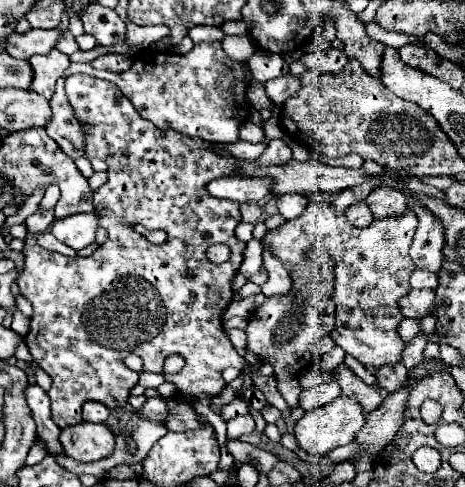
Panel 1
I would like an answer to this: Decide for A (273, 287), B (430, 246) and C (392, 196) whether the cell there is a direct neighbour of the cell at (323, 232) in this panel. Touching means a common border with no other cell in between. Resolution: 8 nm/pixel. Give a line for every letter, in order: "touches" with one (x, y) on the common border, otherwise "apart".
A: touches (276, 258)
B: touches (413, 237)
C: touches (390, 217)

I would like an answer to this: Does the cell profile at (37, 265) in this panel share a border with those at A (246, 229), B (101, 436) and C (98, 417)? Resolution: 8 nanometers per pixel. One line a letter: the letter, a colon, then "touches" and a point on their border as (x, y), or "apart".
A: touches (235, 234)
B: touches (71, 425)
C: touches (92, 401)

